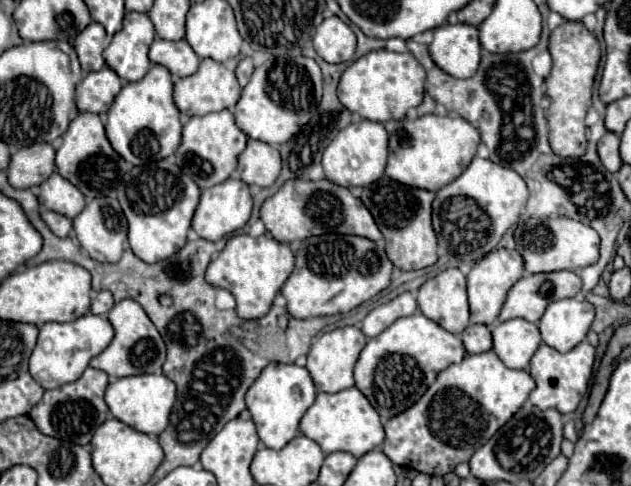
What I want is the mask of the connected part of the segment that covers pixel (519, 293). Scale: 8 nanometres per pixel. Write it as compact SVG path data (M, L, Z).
M555 271L555 273L537 273L537 275L527 275L515 283L507 295L507 301L499 313L499 321L507 319L527 319L531 323L537 323L547 309L549 303L565 299L565 297L575 297L581 291L581 279L573 271Z

